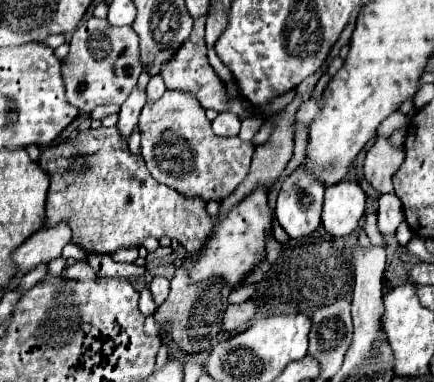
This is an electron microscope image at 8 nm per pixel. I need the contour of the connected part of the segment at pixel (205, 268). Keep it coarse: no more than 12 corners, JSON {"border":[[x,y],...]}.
{"border":[[257,190],[197,254],[191,282],[241,282],[265,256],[273,216]]}

